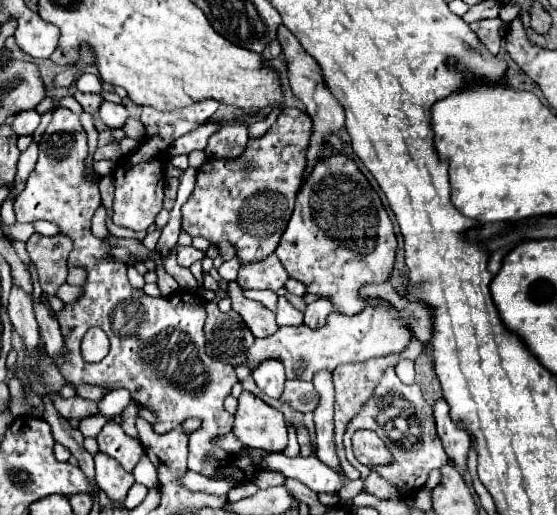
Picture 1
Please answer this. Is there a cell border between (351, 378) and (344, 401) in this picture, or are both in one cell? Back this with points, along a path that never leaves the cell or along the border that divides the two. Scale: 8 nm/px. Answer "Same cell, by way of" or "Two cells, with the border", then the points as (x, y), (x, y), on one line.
Same cell, by way of (350, 390)

